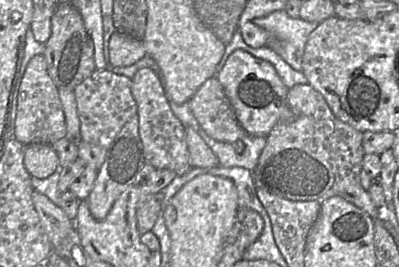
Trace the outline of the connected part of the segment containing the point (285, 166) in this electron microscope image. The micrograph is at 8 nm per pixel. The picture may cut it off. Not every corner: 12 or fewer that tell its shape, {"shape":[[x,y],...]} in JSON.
{"shape":[[309,83],[266,136],[257,187],[341,196],[377,219],[360,181],[363,132]]}

